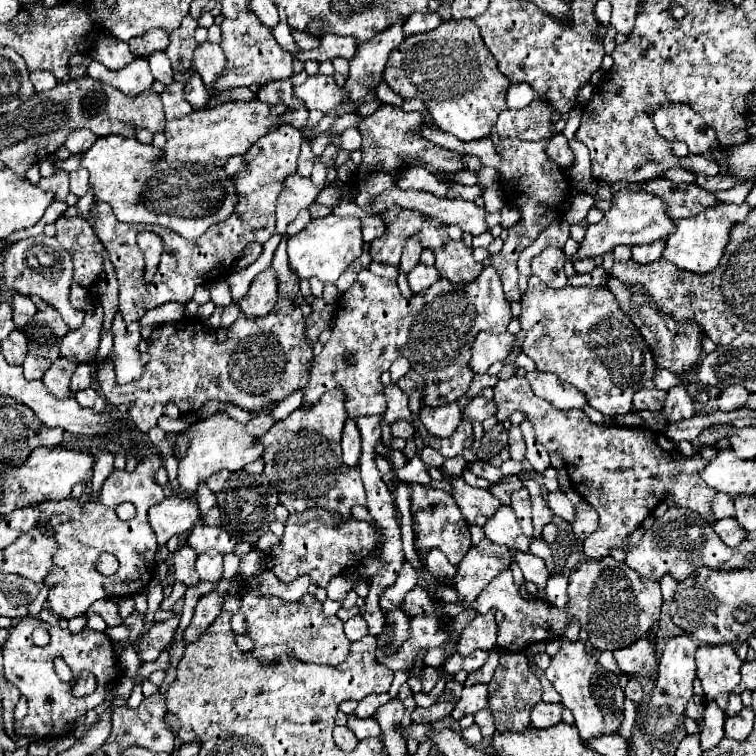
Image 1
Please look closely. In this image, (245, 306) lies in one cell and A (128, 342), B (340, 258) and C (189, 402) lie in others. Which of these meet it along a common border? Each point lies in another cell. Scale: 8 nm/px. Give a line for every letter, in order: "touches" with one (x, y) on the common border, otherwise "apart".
A: apart
B: apart
C: touches (274, 303)

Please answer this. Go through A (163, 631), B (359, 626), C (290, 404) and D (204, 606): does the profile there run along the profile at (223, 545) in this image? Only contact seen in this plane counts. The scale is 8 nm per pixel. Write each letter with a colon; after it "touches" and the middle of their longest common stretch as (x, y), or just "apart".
A: apart
B: apart
C: apart
D: apart

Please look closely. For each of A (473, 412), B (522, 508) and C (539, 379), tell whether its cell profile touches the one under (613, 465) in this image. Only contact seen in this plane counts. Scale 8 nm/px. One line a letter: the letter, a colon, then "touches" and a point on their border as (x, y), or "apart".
A: touches (495, 407)
B: apart
C: touches (548, 401)

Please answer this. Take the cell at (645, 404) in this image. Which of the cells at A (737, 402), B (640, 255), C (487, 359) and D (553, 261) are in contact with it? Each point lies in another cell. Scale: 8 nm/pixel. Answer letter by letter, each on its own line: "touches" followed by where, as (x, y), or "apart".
A: apart
B: apart
C: apart
D: apart

